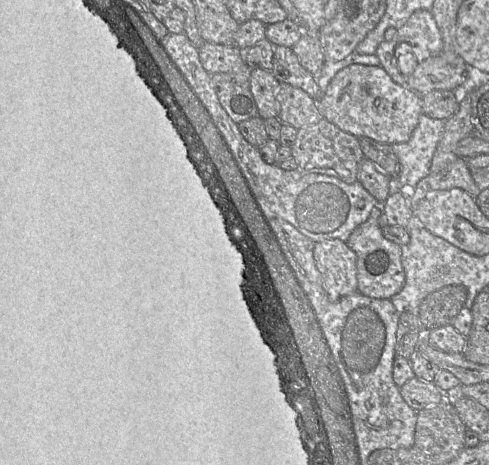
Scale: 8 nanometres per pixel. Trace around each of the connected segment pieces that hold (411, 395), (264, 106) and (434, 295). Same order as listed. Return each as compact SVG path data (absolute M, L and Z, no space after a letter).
M417 377L400 387L400 393L403 400L416 412L446 400L446 394L434 382L425 382Z
M251 68L250 88L258 108L258 116L264 120L278 117L279 115L277 101L277 90L279 87L280 82L272 71Z
M452 284L428 294L417 310L423 330L432 330L452 324L465 306L468 289Z

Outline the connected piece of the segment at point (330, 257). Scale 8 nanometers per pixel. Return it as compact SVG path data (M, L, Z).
M327 239L316 242L314 260L330 301L357 291L357 256L347 241Z

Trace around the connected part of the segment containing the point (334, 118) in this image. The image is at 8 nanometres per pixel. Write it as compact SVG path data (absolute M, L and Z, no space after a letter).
M351 64L332 78L318 108L324 118L358 137L395 144L411 138L422 114L422 95L394 82L380 65Z

